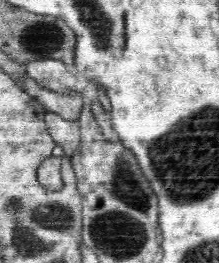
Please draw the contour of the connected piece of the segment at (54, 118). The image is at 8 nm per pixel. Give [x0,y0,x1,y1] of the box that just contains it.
[45,112,81,157]

